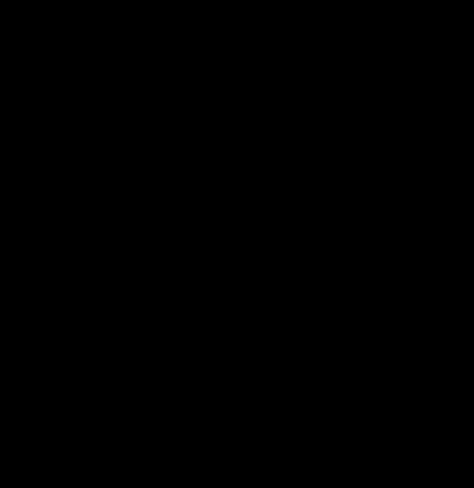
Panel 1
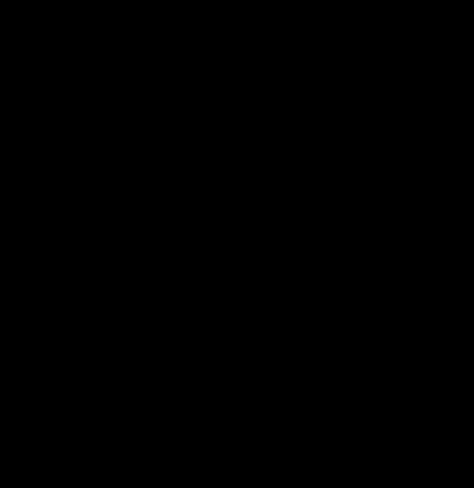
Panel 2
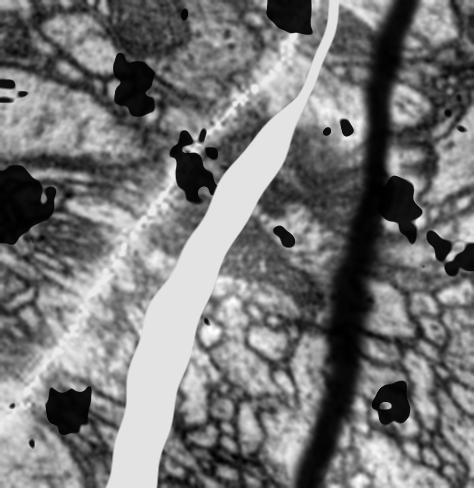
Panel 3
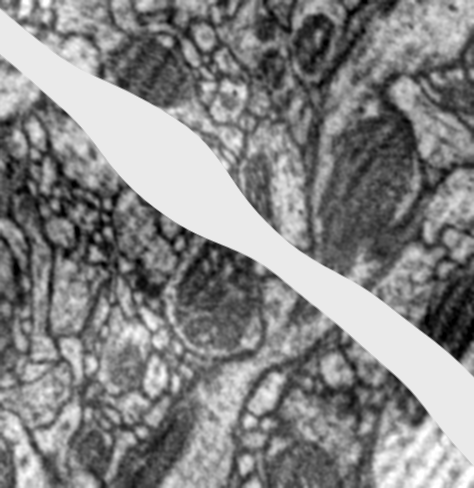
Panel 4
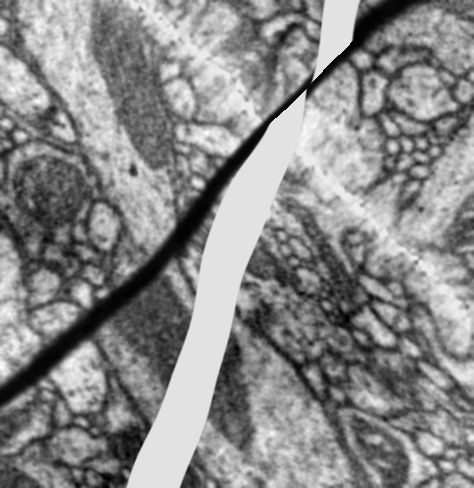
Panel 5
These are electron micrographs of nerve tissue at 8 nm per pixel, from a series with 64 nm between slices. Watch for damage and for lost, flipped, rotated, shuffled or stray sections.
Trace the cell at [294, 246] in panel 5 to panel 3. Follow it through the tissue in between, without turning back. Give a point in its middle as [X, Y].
[267, 342]

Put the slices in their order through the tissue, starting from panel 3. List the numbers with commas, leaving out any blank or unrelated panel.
3, 4, 5

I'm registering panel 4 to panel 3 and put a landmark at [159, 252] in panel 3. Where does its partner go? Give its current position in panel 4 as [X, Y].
[174, 308]

